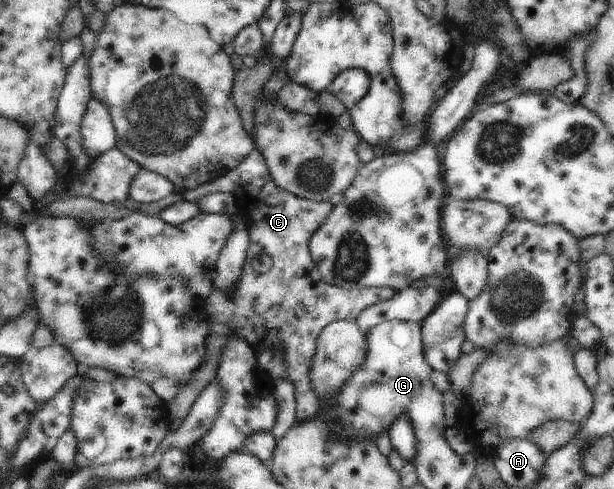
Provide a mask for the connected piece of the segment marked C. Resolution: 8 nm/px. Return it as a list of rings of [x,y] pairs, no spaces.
[[[251,150],[251,153],[229,173],[213,181],[204,183],[195,189],[181,192],[183,200],[196,202],[206,195],[225,192],[231,194],[240,204],[240,212],[245,215],[248,222],[248,234],[250,239],[247,257],[243,264],[243,275],[239,277],[234,290],[222,290],[213,288],[205,298],[204,311],[207,319],[213,324],[225,324],[233,333],[244,339],[251,349],[255,350],[258,367],[267,371],[275,381],[281,378],[289,378],[294,383],[296,391],[296,416],[297,423],[311,420],[318,411],[318,395],[311,383],[311,370],[319,334],[333,322],[341,320],[355,321],[359,314],[372,305],[387,301],[395,295],[393,288],[353,288],[345,289],[328,284],[319,273],[313,263],[310,254],[309,242],[311,236],[319,229],[319,226],[329,217],[331,210],[341,201],[342,195],[334,196],[326,202],[304,200],[292,193],[283,191],[274,184],[265,160],[261,153]]]

